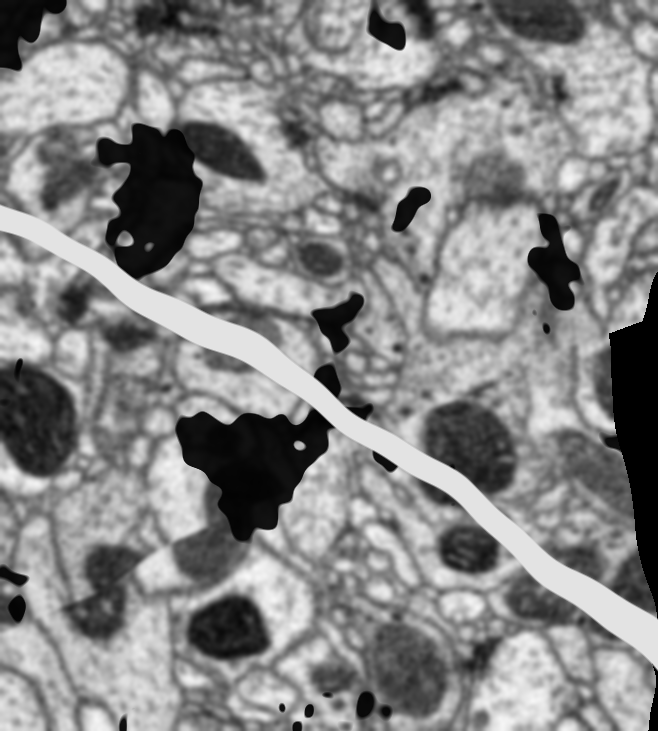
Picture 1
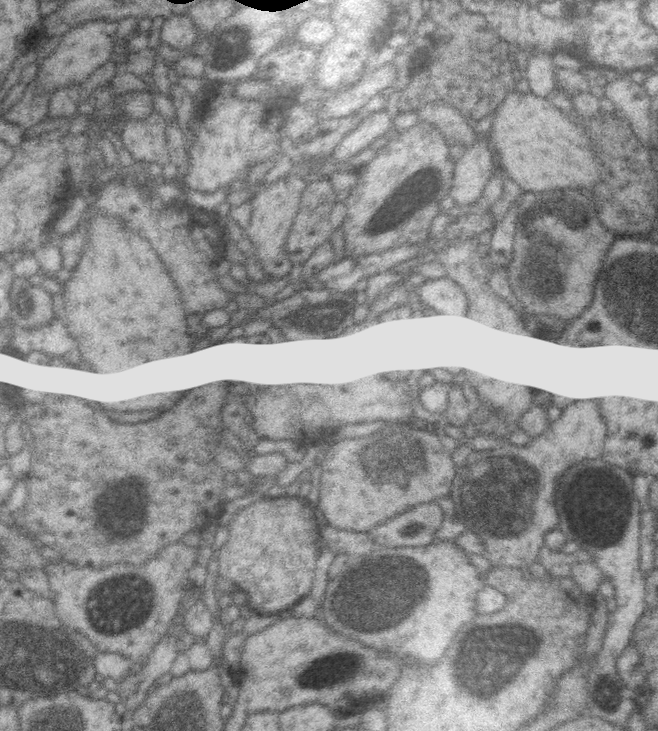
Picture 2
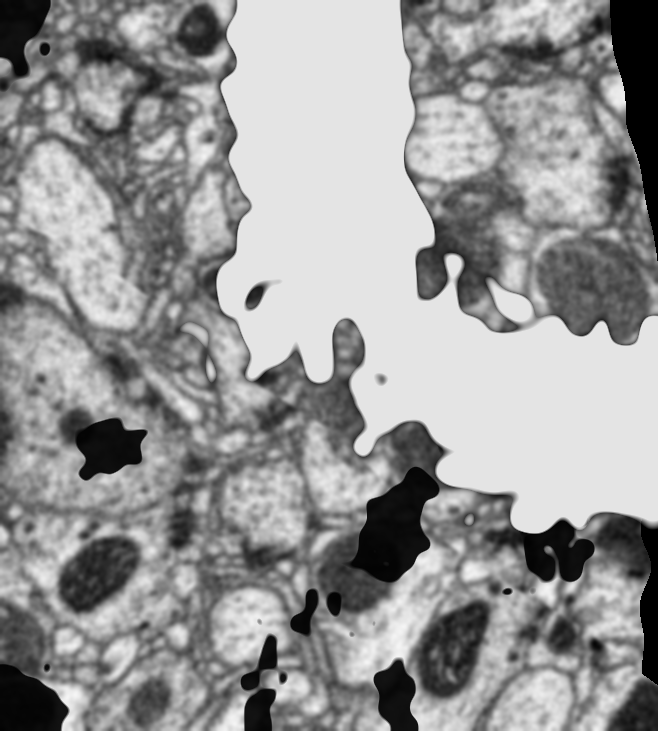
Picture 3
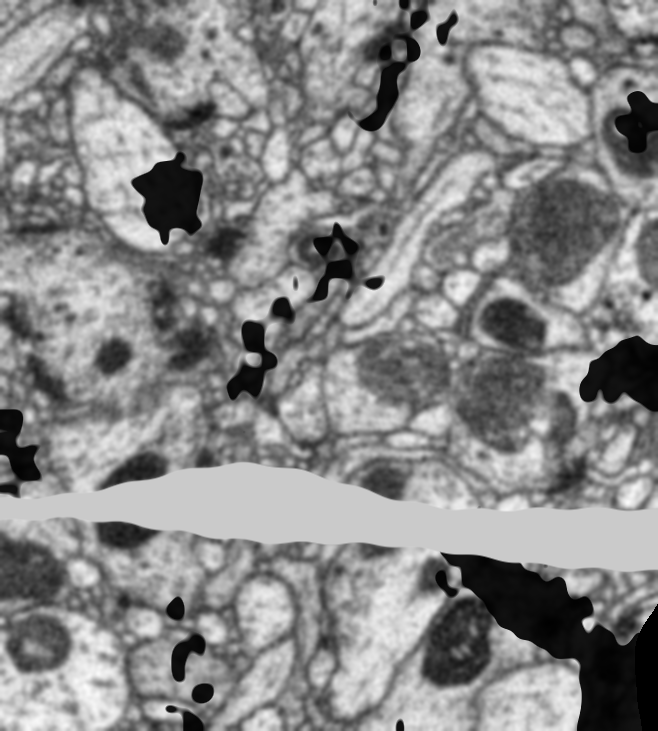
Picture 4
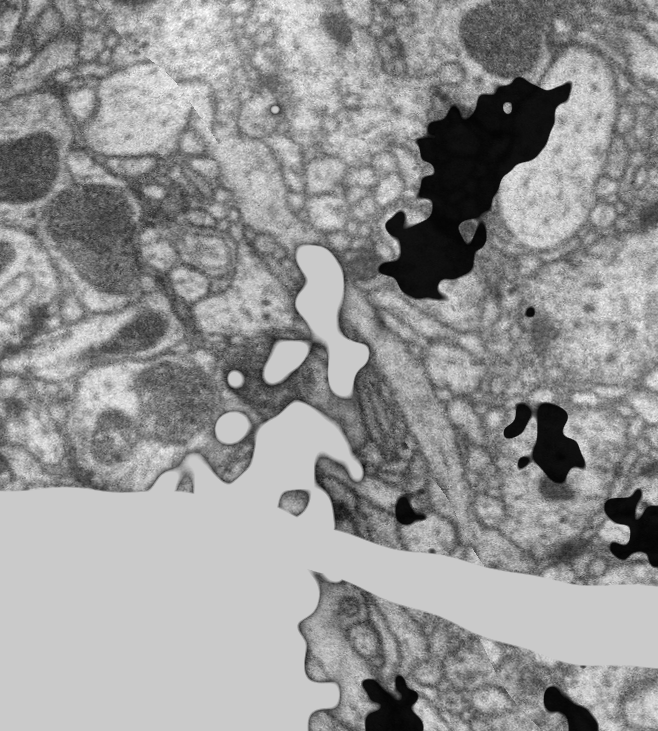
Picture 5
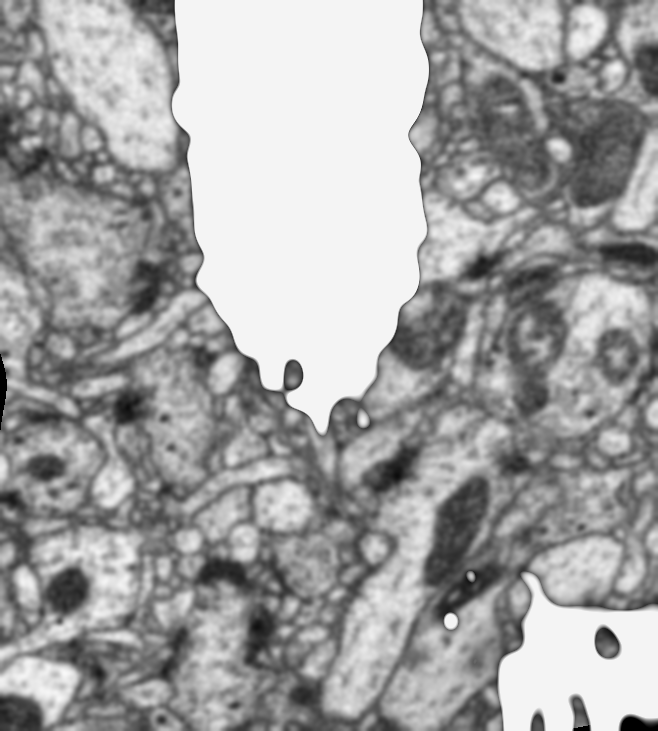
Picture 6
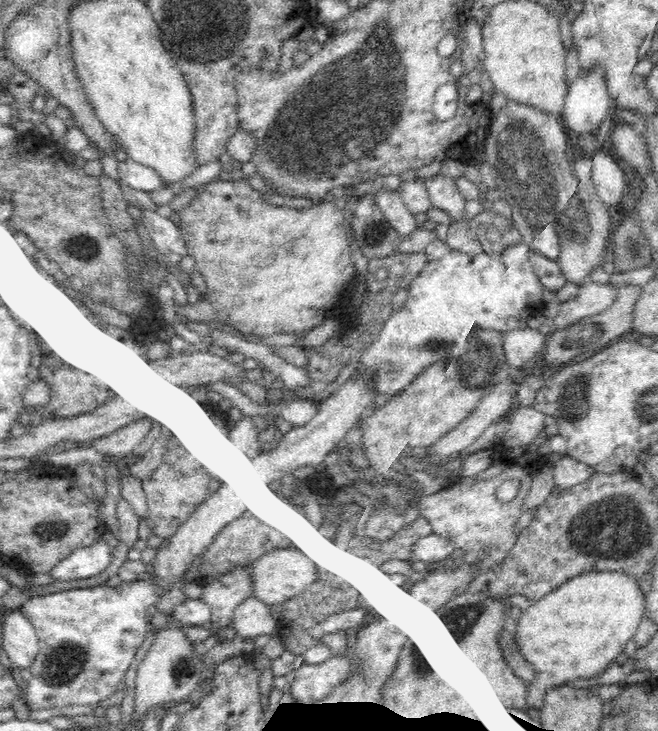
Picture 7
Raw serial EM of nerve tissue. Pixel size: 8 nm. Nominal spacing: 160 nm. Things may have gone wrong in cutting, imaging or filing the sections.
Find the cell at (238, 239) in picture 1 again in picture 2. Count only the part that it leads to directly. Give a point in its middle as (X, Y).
(441, 295)

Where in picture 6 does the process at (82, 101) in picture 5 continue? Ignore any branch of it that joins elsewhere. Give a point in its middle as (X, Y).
(589, 23)

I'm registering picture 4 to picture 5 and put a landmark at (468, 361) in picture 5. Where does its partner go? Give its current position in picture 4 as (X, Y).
(227, 326)

